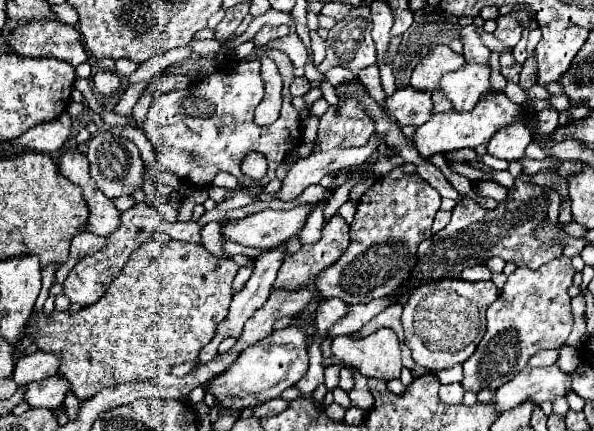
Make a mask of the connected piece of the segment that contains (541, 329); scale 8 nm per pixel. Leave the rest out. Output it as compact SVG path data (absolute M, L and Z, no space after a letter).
M561 256L553 262L531 270L517 268L505 282L499 298L487 310L487 330L483 340L477 344L475 354L463 364L465 390L477 392L483 386L499 388L513 374L519 374L527 360L545 348L561 348L571 334L573 314L571 298L567 288L572 285L575 268L571 260Z

